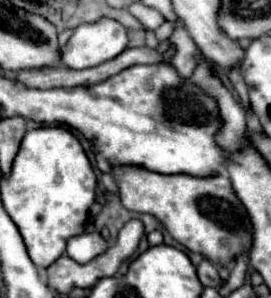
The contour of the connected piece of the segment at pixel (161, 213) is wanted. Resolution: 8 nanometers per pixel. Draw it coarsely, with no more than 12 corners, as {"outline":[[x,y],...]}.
{"outline":[[113,165],[125,209],[217,265],[249,251],[227,175]]}

